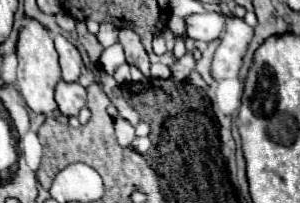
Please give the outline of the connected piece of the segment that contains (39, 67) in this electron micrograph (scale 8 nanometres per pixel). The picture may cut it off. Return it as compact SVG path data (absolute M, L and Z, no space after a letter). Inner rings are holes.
M27 20L25 28L19 32L17 58L19 58L17 84L19 84L19 92L23 94L27 106L33 112L45 114L45 116L51 114L53 110L57 110L53 90L55 90L55 84L61 78L61 70L59 70L59 62L57 62L57 52L53 48L53 40L51 40L47 28L43 28L37 20Z

